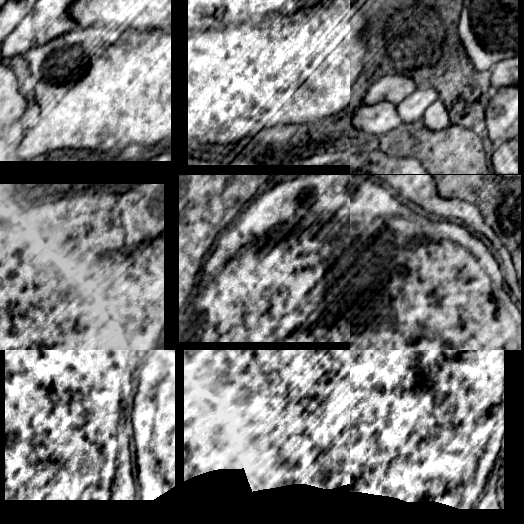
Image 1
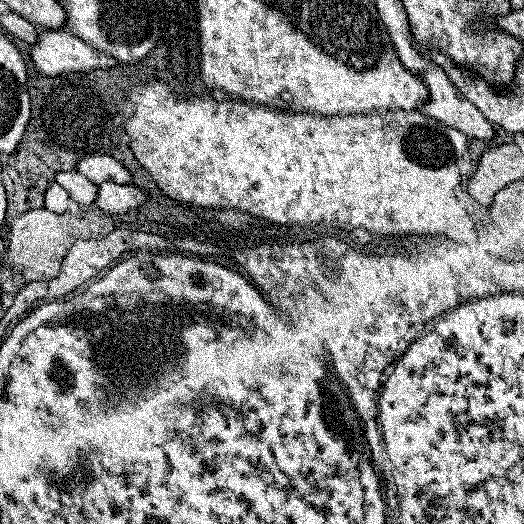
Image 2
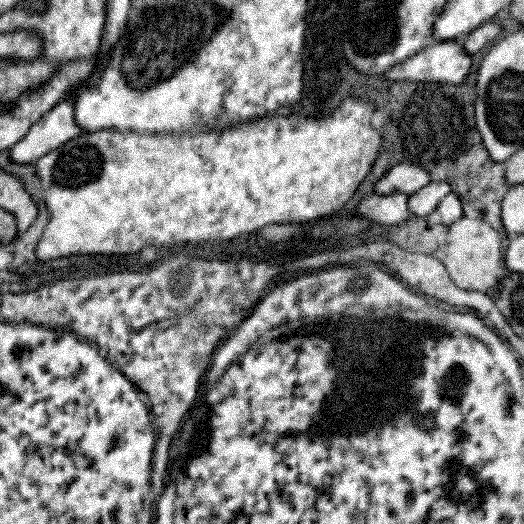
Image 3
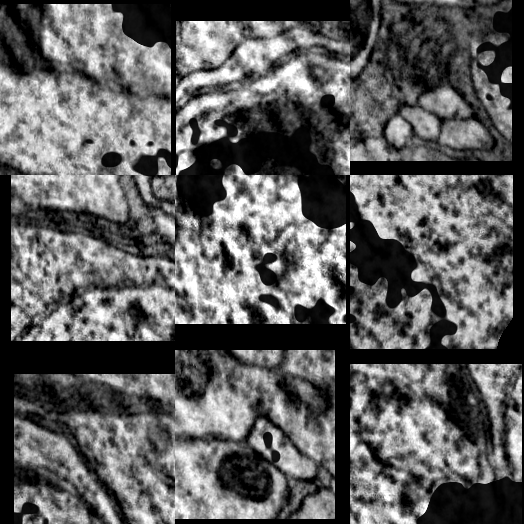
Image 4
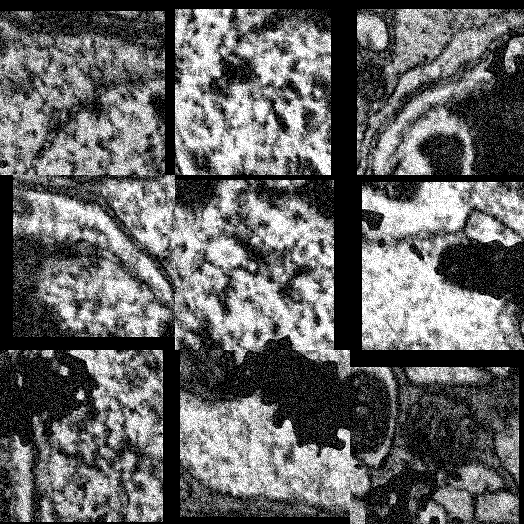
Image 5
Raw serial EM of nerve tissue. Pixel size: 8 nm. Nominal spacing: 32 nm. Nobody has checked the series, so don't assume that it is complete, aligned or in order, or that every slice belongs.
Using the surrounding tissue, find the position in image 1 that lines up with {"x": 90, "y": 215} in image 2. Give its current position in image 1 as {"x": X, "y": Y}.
{"x": 402, "y": 135}

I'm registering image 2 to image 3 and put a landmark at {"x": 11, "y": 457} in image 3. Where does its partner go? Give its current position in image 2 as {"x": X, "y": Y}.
{"x": 521, "y": 428}

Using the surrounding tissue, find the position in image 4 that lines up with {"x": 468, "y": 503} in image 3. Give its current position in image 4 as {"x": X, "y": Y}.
{"x": 185, "y": 235}

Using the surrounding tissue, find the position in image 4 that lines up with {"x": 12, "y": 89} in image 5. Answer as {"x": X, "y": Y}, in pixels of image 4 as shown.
{"x": 167, "y": 486}

